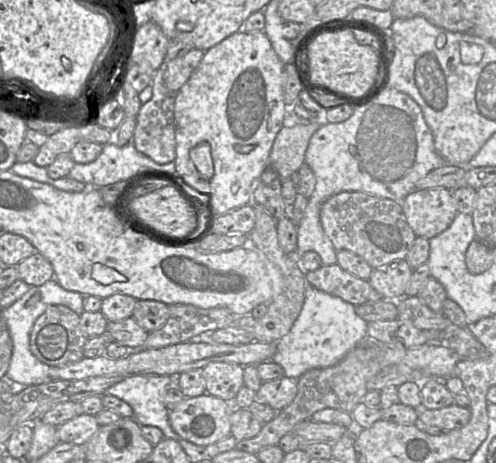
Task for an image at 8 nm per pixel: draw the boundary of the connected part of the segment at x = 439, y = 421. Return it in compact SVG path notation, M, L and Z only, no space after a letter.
M451 404L440 409L419 409L421 426L437 426L445 430L459 429L465 426L471 418L468 407Z

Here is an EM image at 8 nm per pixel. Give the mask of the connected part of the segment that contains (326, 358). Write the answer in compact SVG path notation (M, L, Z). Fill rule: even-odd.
M307 283L302 310L290 331L275 344L271 360L283 368L286 377L298 379L311 369L336 365L366 338L368 322L356 313L354 305Z

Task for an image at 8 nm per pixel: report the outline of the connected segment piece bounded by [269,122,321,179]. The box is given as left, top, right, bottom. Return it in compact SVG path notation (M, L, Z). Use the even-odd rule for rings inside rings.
M317 122L282 127L277 133L269 155L269 166L281 179L288 179L305 163L309 140L321 125Z

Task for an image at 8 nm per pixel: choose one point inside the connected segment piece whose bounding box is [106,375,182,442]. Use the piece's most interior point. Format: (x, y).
(145, 394)

